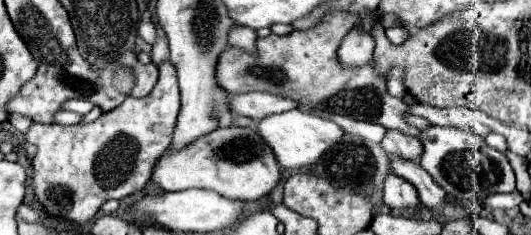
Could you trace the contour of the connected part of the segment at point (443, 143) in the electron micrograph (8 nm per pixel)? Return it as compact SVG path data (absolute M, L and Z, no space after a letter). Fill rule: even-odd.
M427 126L425 130L419 130L419 140L425 146L421 166L449 196L483 200L495 192L515 190L515 172L509 160L499 150L489 148L481 136L459 128Z

